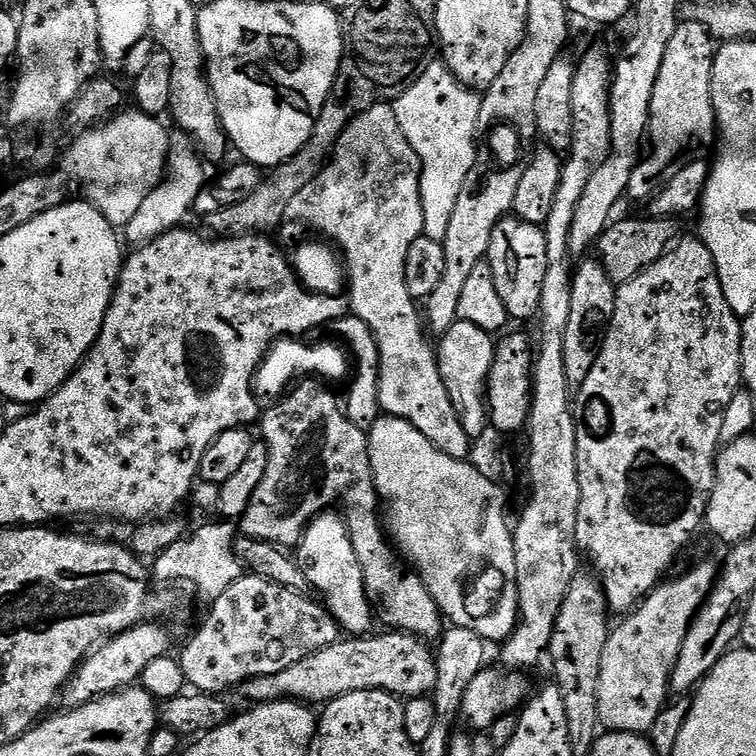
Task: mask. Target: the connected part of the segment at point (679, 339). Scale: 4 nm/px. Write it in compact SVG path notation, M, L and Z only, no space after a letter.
M681 235L679 239L675 241L669 247L668 251L664 252L656 262L654 262L646 270L642 270L634 279L625 284L619 285L616 290L616 305L614 306L614 314L612 319L608 321L608 327L602 337L602 343L596 354L596 361L594 362L592 369L586 378L575 389L574 399L572 400L572 417L576 423L576 437L578 438L578 490L580 491L580 505L578 506L578 514L576 518L576 547L581 553L584 552L592 559L592 564L595 575L600 581L601 588L604 589L604 597L608 600L609 609L613 613L620 612L619 614L627 613L629 610L636 607L657 584L661 583L665 579L668 567L672 564L672 559L683 550L688 544L688 539L695 534L699 528L705 523L708 515L708 503L712 497L712 487L716 481L716 453L718 451L718 445L720 439L718 438L718 430L722 430L722 414L727 404L732 401L733 396L738 391L738 381L741 379L740 374L740 325L742 323L741 317L735 316L730 310L730 306L726 302L726 298L722 294L722 286L720 285L720 279L716 273L716 263L714 258L710 254L710 250L704 244L704 241L697 238L695 235L684 236Z

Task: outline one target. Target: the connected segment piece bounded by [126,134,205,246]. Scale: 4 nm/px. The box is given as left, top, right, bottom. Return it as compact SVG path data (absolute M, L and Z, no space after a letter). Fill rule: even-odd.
M180 134L177 137L177 140L175 137L168 145L168 162L163 180L152 191L150 198L146 198L146 202L142 202L142 206L134 214L134 218L130 218L130 222L126 225L126 233L128 232L128 240L132 246L148 244L163 232L181 227L185 223L184 215L190 212L195 205L196 195L200 193L201 187L205 183L204 172L200 169L202 160L195 147L187 136Z

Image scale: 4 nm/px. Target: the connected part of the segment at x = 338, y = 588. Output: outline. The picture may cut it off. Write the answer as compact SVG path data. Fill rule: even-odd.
M329 510L320 513L308 524L300 543L295 545L294 559L302 570L306 582L317 593L320 591L322 603L337 625L344 628L349 637L355 638L373 631L374 609L364 592L362 566L358 566L358 554L354 554L352 540L348 537L348 526L339 511Z

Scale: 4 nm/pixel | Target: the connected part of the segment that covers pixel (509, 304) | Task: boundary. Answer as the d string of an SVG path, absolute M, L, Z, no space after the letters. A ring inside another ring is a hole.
M505 218L494 226L494 234L490 234L490 246L486 263L492 268L494 274L494 286L498 288L498 295L502 300L502 306L508 311L513 321L528 320L540 311L540 287L542 278L546 276L546 240L543 227L531 224L519 218Z

